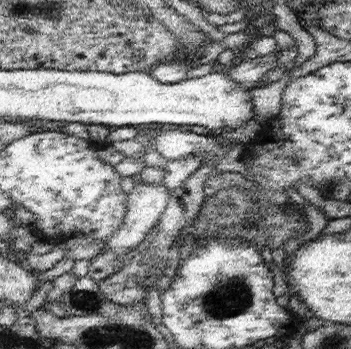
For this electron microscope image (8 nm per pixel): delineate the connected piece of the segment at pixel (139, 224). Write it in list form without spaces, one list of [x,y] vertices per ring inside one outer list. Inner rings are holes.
[[[165,181],[157,183],[156,185],[139,182],[128,196],[130,198],[130,209],[125,224],[119,232],[112,234],[112,238],[107,242],[108,251],[92,259],[93,266],[89,275],[92,275],[92,277],[99,282],[114,275],[116,273],[115,266],[119,264],[119,260],[121,260],[125,254],[129,254],[133,248],[139,246],[139,244],[149,236],[151,229],[155,228],[157,224],[160,224],[163,215],[168,209],[171,196],[172,190]]]

